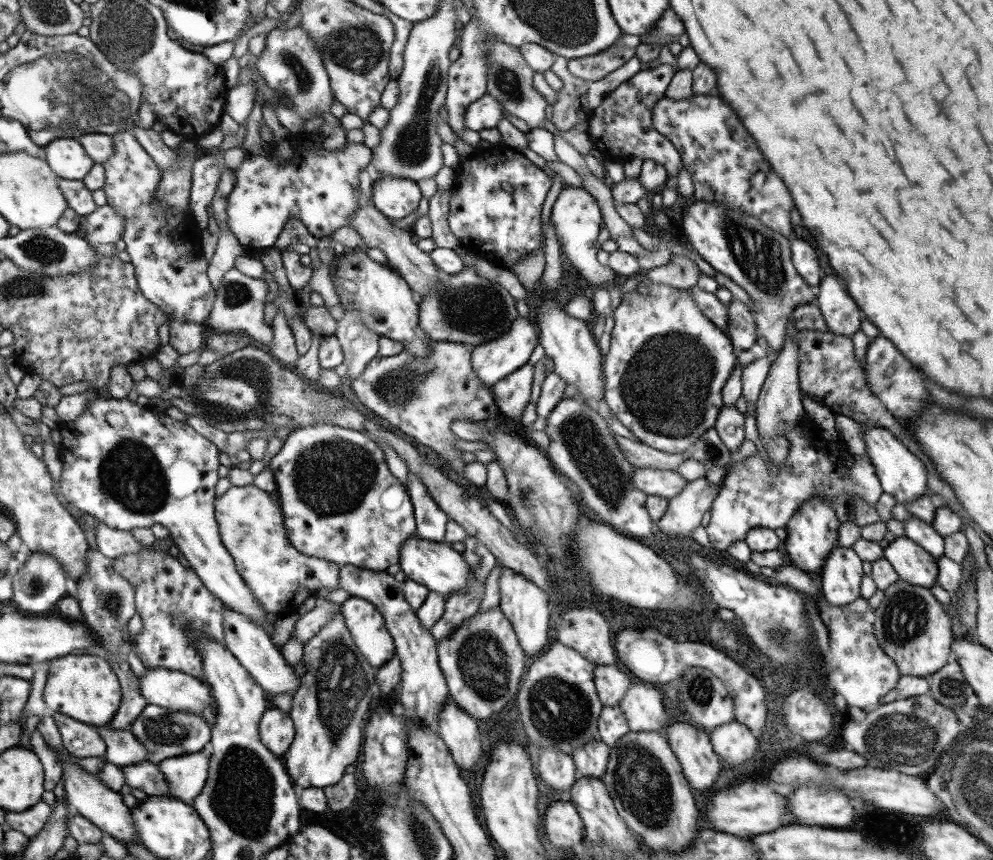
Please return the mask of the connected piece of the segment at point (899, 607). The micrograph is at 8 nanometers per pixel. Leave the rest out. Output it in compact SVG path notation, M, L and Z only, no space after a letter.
M901 579L887 587L883 594L879 606L874 610L875 619L872 623L877 644L888 657L891 657L901 675L915 675L924 678L925 675L939 670L952 658L950 644L953 634L945 606L932 595L930 589L917 587Z

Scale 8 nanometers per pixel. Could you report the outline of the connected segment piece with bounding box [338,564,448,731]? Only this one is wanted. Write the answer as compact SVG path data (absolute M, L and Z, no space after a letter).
M342 564L338 568L338 588L348 592L351 597L368 600L384 618L384 625L391 635L394 652L400 667L399 702L403 707L405 721L415 726L437 728L437 714L448 695L448 689L437 662L436 642L427 629L420 626L419 619L404 599L402 583L393 579L385 571L372 571L357 568L352 564Z

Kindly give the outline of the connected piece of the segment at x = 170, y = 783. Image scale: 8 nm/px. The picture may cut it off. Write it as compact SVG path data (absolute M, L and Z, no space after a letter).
M199 752L167 758L158 763L170 796L192 806L208 775L209 756Z

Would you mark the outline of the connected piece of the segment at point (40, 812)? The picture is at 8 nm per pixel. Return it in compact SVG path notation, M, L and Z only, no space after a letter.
M40 800L21 812L4 811L3 818L9 829L21 832L30 839L47 824L51 809L52 807Z

